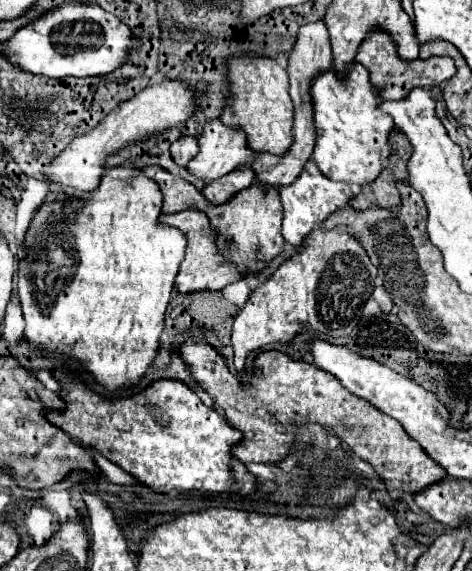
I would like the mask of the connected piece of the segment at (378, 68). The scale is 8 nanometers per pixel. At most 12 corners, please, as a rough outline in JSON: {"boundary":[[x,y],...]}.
{"boundary":[[368,31],[356,61],[384,99],[456,73],[450,57],[402,59],[388,31]]}

